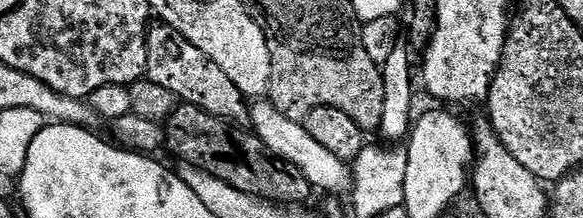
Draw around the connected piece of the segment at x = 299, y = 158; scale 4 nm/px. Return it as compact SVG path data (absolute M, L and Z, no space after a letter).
M258 101L250 108L250 123L256 134L264 141L264 145L274 156L288 161L294 167L304 173L311 188L322 190L326 195L342 197L349 194L353 189L353 170L349 164L343 163L338 157L321 147L306 131L302 123L292 121L284 117L284 113L276 110L269 101Z

